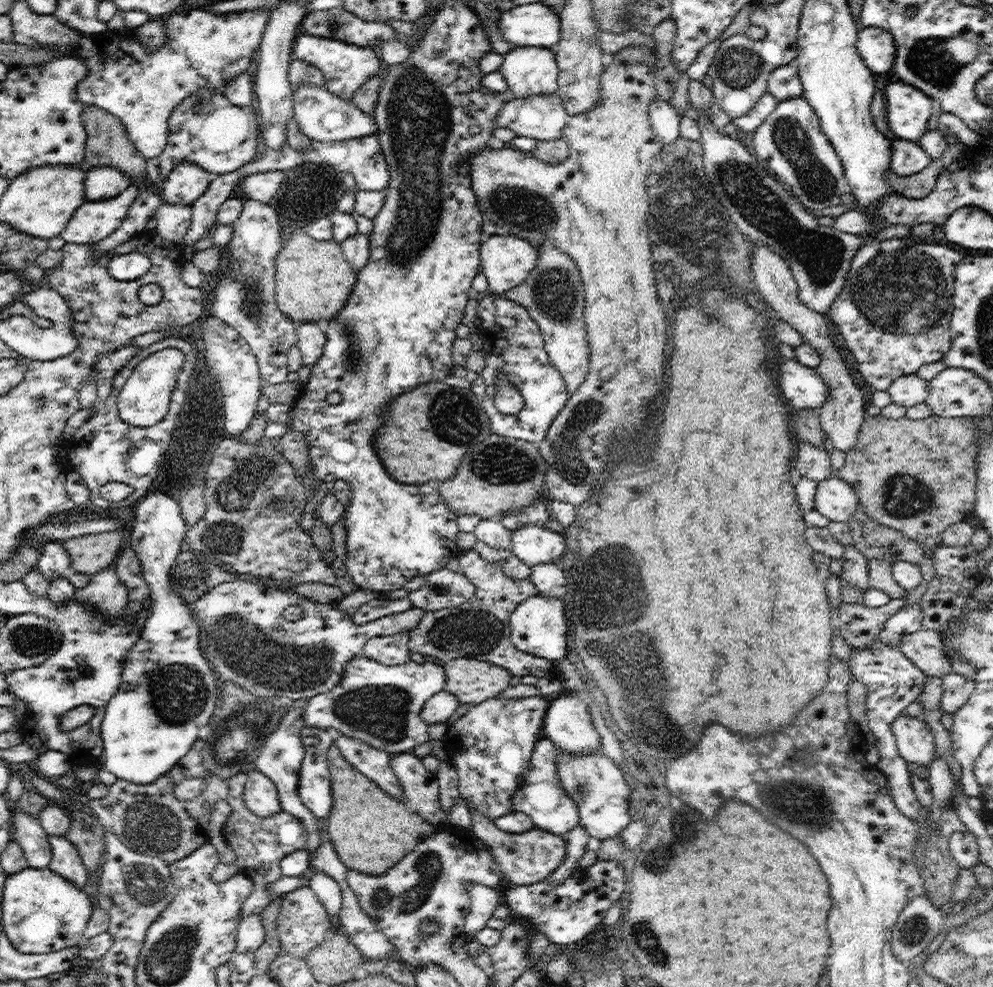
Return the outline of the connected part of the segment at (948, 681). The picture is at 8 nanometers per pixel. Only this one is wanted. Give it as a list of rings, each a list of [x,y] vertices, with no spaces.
[[[954,672],[946,674],[942,679],[943,695],[940,702],[941,710],[953,715],[968,701],[969,696],[976,688],[977,682],[973,678]]]

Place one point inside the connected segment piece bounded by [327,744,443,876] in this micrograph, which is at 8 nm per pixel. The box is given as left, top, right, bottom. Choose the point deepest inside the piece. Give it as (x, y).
(371, 831)

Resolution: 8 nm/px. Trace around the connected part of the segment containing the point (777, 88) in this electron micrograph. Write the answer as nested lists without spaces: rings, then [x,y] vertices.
[[[795,63],[780,65],[772,71],[767,93],[772,94],[778,102],[803,95],[802,82]]]

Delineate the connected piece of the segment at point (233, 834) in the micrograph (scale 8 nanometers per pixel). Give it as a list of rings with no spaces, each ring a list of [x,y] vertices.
[[[235,774],[229,780],[230,794],[225,799],[231,806],[231,813],[223,828],[225,839],[234,852],[234,863],[241,871],[247,873],[247,877],[253,882],[254,887],[252,896],[248,897],[240,908],[238,924],[246,916],[260,915],[264,908],[277,899],[278,896],[269,888],[273,882],[280,878],[280,861],[291,852],[306,849],[308,838],[303,822],[283,810],[266,818],[256,816],[245,805],[243,799],[244,783],[245,778],[241,774]]]

